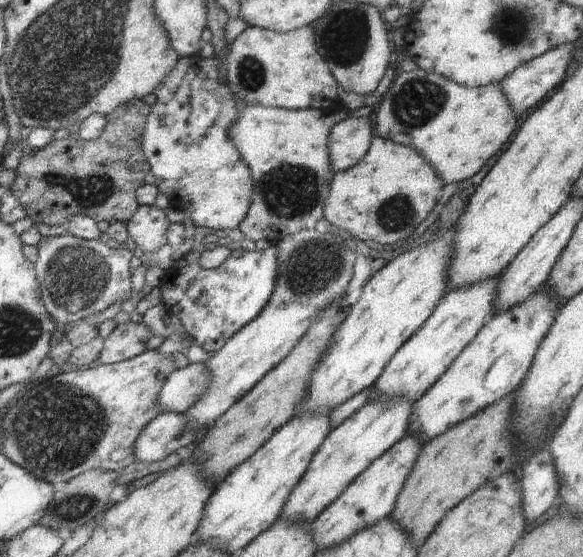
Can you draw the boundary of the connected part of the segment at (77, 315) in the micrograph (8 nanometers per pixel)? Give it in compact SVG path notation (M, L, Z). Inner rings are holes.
M64 233L43 236L37 245L39 259L35 263L39 283L42 284L43 303L62 329L77 324L95 313L105 311L117 301L131 297L131 259L133 251L115 244L86 240Z

